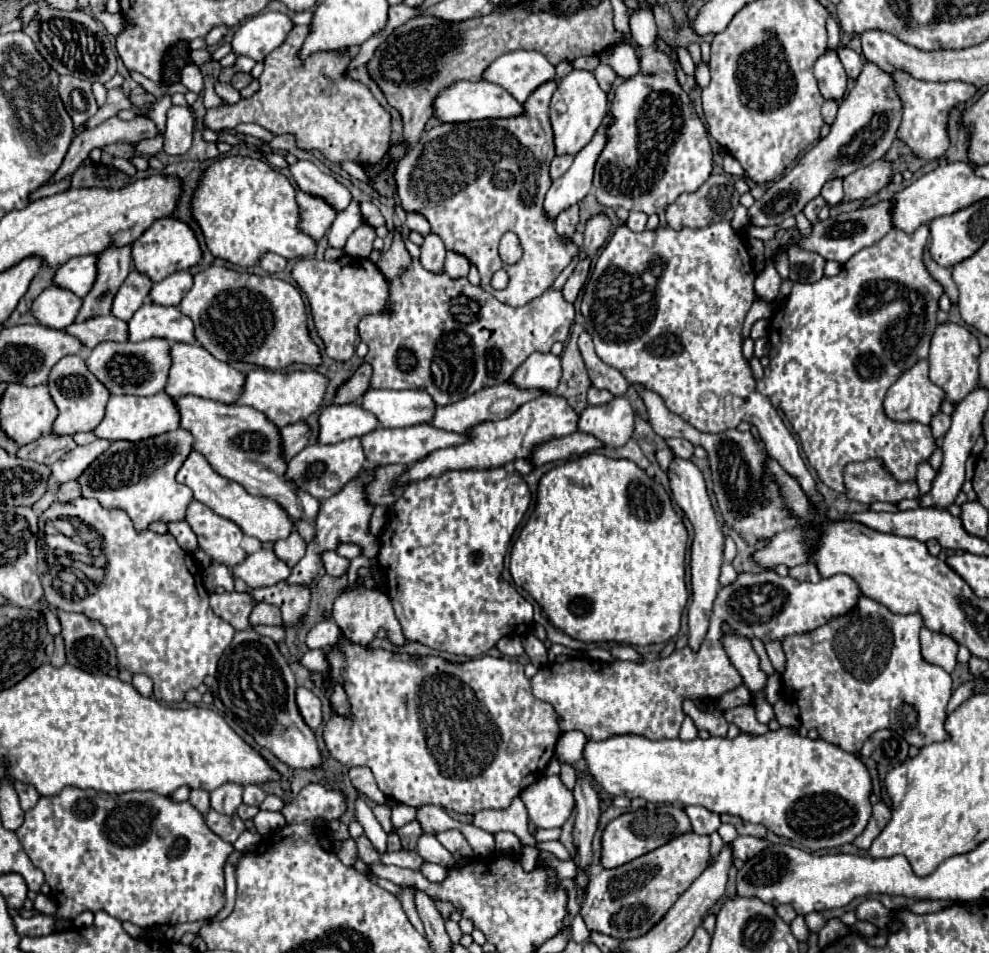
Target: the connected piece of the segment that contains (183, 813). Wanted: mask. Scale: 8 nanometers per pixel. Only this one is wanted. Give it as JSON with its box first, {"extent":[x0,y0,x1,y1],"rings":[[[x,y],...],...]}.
{"extent":[15,787,233,937],"rings":[[[65,787],[59,795],[41,797],[37,805],[25,811],[25,823],[17,829],[29,859],[45,873],[51,885],[51,897],[57,901],[53,915],[21,917],[15,915],[15,929],[21,937],[41,937],[55,929],[57,919],[75,919],[81,911],[107,911],[119,921],[129,921],[141,929],[157,925],[177,925],[211,917],[225,905],[223,867],[233,851],[231,843],[221,841],[205,825],[205,817],[189,801],[173,801],[153,791],[129,791],[107,795],[95,789]]]}

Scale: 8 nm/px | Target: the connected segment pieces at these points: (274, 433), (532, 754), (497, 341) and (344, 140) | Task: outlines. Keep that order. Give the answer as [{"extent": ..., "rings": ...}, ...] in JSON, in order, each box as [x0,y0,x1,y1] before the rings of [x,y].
[{"extent":[173,395,319,521],"rings":[[[185,395],[185,397],[175,397],[173,403],[177,405],[177,411],[181,415],[181,429],[189,431],[195,439],[193,449],[199,451],[209,465],[223,477],[237,481],[239,485],[243,485],[251,495],[257,497],[267,497],[277,501],[293,519],[303,519],[303,521],[313,521],[319,513],[319,501],[315,497],[311,497],[305,491],[299,491],[291,481],[285,479],[285,461],[281,459],[281,437],[279,437],[279,429],[257,409],[253,407],[245,407],[245,405],[225,405],[225,403],[217,403],[217,401],[209,401],[209,399],[201,399],[201,397],[193,397],[193,395]]]},{"extent":[313,635,561,815],"rings":[[[343,635],[335,647],[325,649],[329,651],[331,669],[327,675],[313,673],[313,681],[327,689],[331,681],[343,679],[355,717],[349,721],[335,715],[325,725],[325,745],[347,769],[355,765],[369,767],[379,789],[389,799],[417,809],[439,805],[455,813],[473,815],[481,809],[507,809],[521,789],[545,775],[561,729],[555,709],[531,693],[531,683],[519,661],[483,655],[465,663],[449,663],[441,657],[411,657],[385,649],[365,649],[347,643]]]},{"extent":[359,259,575,405],"rings":[[[419,259],[389,281],[389,301],[381,313],[365,315],[359,321],[359,337],[369,345],[365,361],[373,367],[373,389],[419,389],[427,391],[435,405],[457,403],[479,389],[505,383],[513,371],[535,351],[549,353],[555,341],[565,341],[575,317],[573,303],[565,301],[557,289],[547,289],[523,307],[511,307],[485,293],[481,285],[471,285],[467,277],[451,279],[445,271],[429,273]]]},{"extent":[203,25,391,165],"rings":[[[295,25],[285,43],[265,57],[259,91],[249,99],[237,101],[235,105],[207,109],[203,125],[219,131],[241,123],[257,123],[273,135],[293,133],[297,137],[297,147],[305,151],[317,149],[335,165],[343,161],[355,161],[359,165],[379,163],[391,147],[391,115],[375,101],[365,85],[343,75],[349,59],[357,55],[359,47],[315,53],[303,63],[297,59],[297,51],[307,37],[307,31],[307,25]]]}]

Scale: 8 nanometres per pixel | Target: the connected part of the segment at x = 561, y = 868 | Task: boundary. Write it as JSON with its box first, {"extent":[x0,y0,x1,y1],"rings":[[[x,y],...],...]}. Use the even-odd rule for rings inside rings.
{"extent":[539,853,581,879],"rings":[[[541,853],[539,859],[547,859],[561,879],[573,879],[573,877],[577,877],[577,875],[581,873],[581,867],[579,867],[575,861],[559,861],[559,859],[557,859],[555,855],[551,855],[551,853]]]}

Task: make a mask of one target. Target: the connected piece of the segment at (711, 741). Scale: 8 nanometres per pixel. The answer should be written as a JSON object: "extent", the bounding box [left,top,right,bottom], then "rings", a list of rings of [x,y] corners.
{"extent":[583,727,873,851],"rings":[[[779,727],[777,731],[767,731],[765,735],[741,731],[735,739],[697,737],[691,741],[651,741],[639,735],[615,735],[599,743],[587,741],[583,755],[589,775],[613,797],[643,797],[651,803],[679,803],[683,807],[701,805],[719,815],[729,813],[749,823],[761,823],[767,831],[787,837],[809,851],[833,849],[851,843],[863,833],[873,811],[873,803],[869,799],[873,793],[873,783],[863,761],[821,737],[803,737],[797,727]]]}

